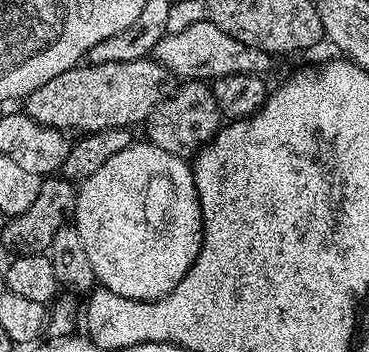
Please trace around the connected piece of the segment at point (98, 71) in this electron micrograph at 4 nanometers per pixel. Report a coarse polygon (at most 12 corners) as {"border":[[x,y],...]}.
{"border":[[153,57],[79,64],[24,113],[79,135],[134,128],[174,74]]}

